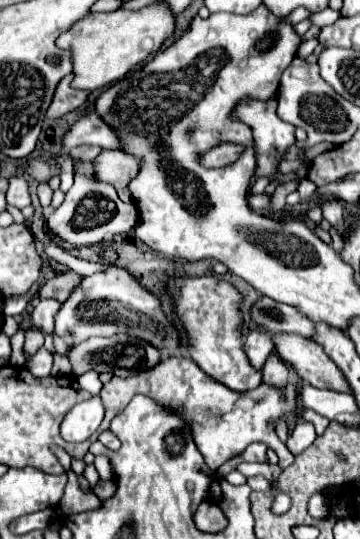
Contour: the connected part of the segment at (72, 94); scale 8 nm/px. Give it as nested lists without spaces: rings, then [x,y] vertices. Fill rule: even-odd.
[[[66,76],[66,78],[60,80],[60,84],[56,86],[52,104],[50,104],[48,112],[46,112],[48,118],[60,118],[60,116],[64,116],[66,112],[76,110],[78,106],[82,106],[82,104],[86,102],[88,92],[70,88],[70,82],[72,82],[72,76]]]

